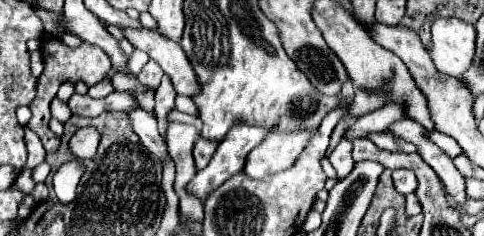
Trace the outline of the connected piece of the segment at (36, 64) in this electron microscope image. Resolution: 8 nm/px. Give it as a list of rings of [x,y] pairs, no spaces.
[[[39,50],[30,53],[31,73],[35,77],[39,77],[44,70],[44,62]]]

